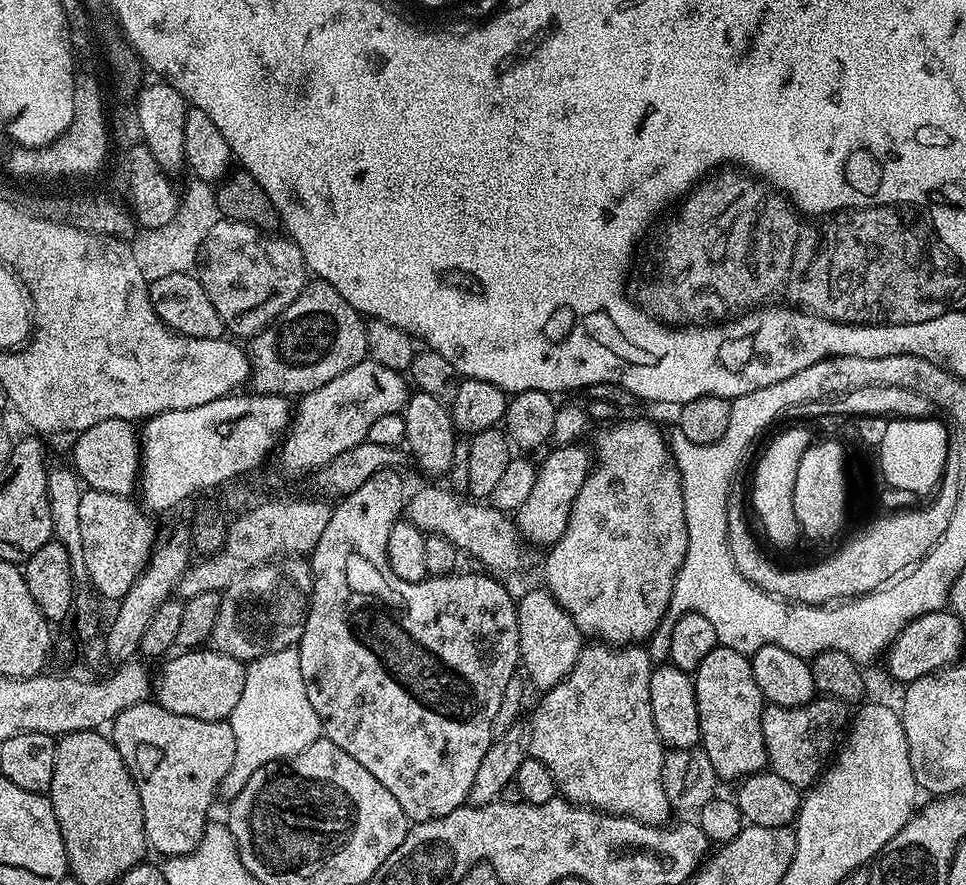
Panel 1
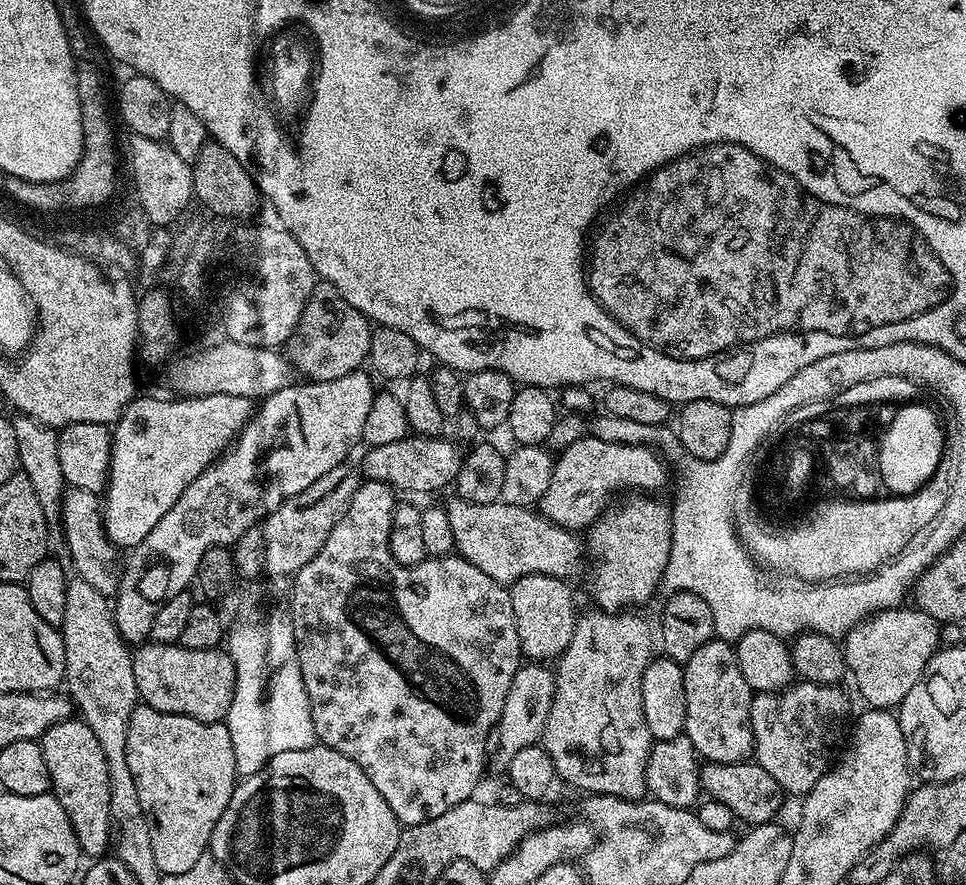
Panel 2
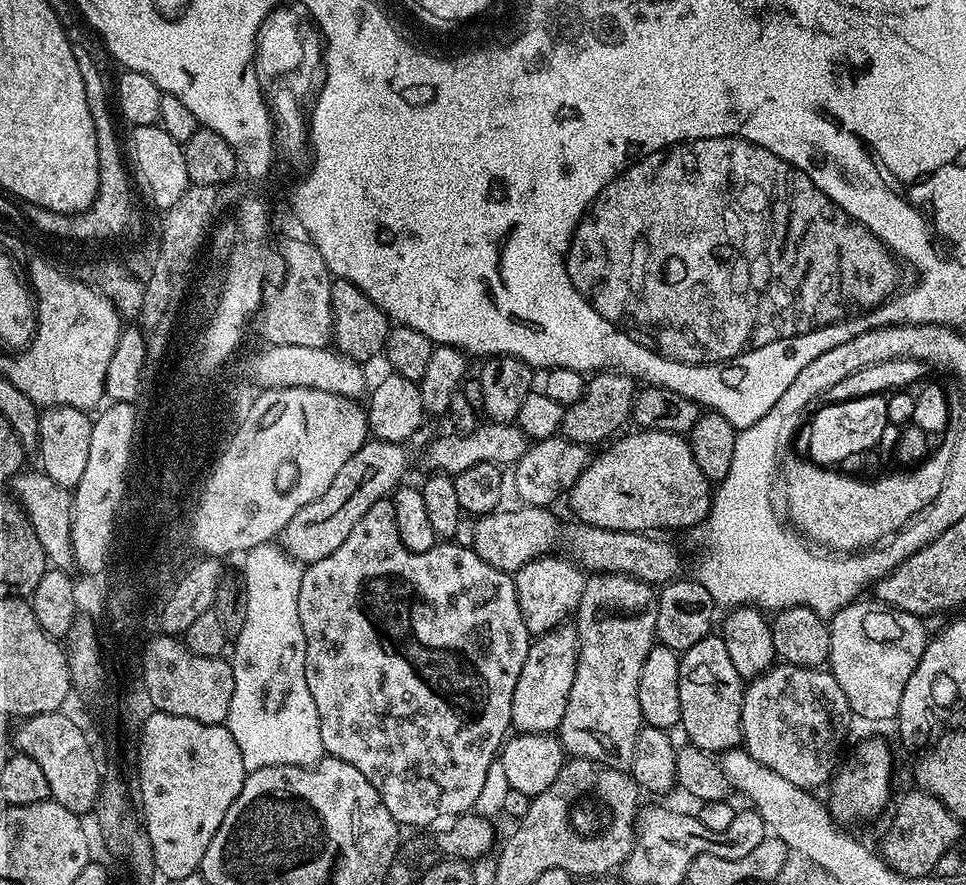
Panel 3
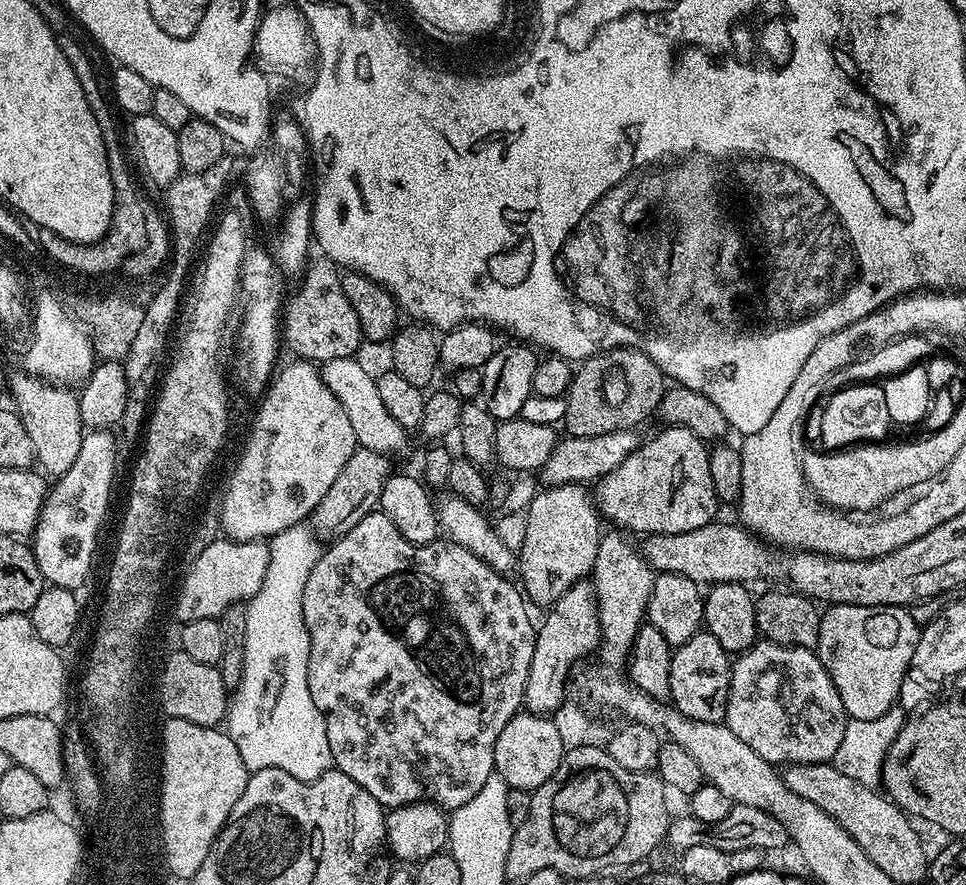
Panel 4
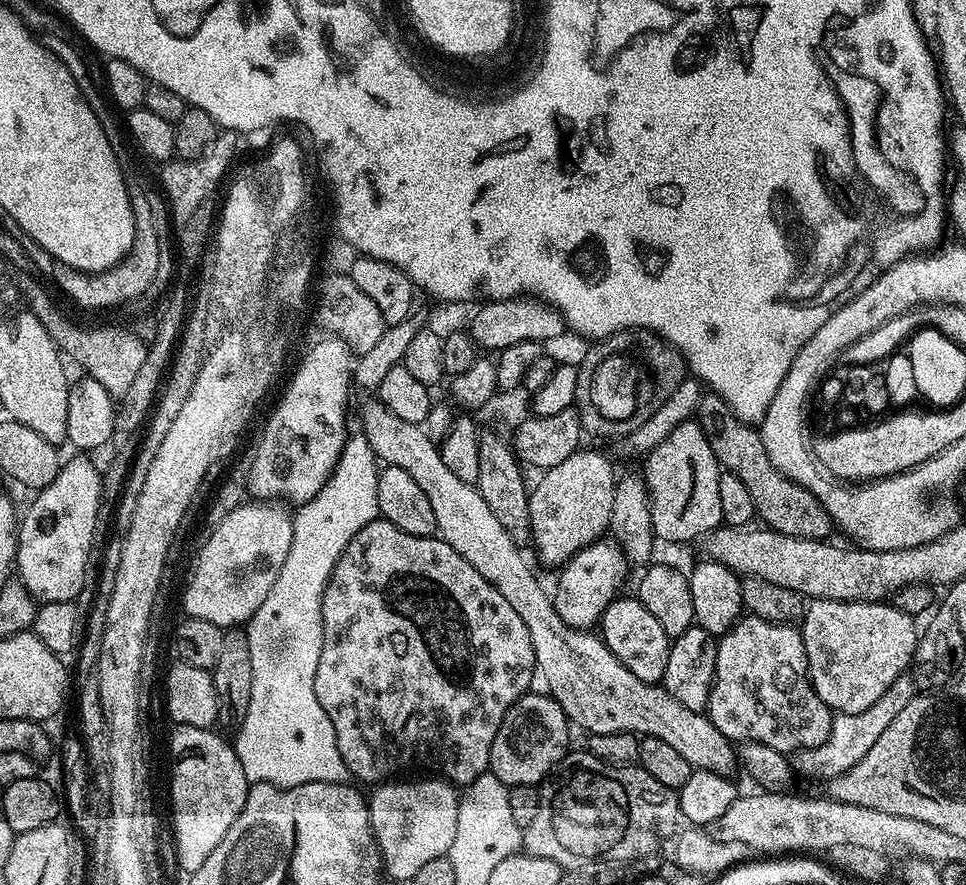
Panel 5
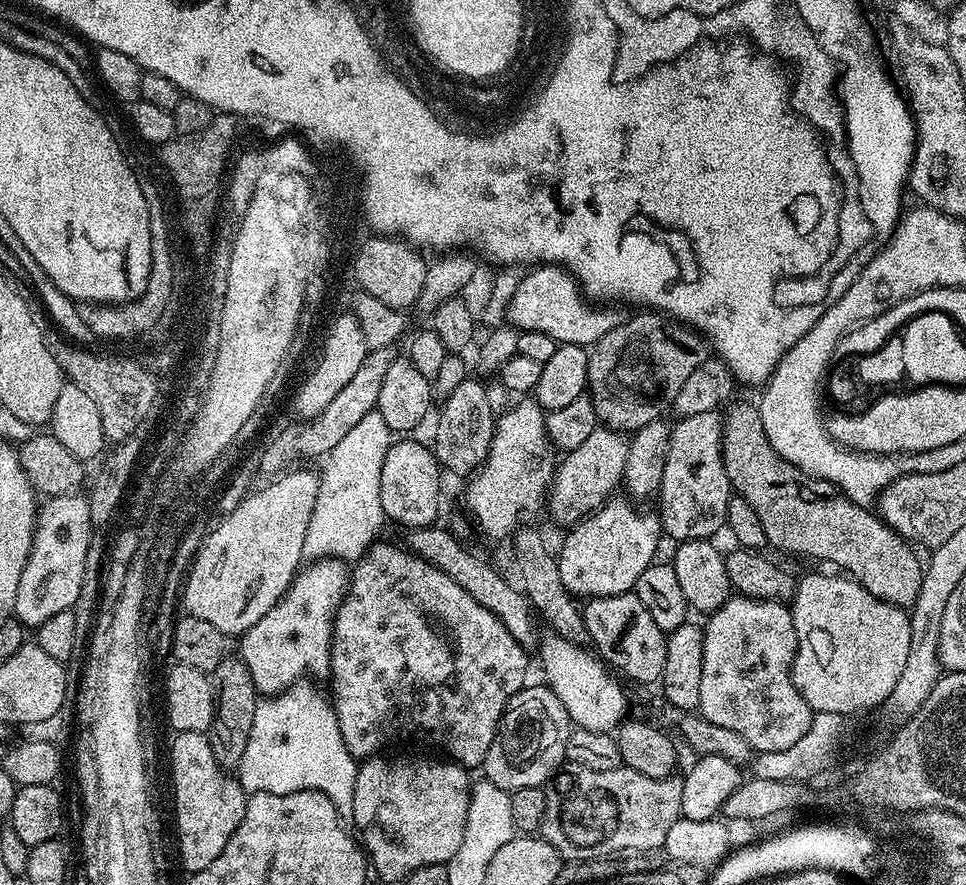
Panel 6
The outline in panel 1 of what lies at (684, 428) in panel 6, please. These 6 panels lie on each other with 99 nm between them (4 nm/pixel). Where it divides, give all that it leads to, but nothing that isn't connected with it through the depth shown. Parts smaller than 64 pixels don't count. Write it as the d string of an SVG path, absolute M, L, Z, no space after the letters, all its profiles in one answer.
M577 442L553 447L550 456L538 465L534 486L526 502L522 502L522 506L514 513L516 526L529 545L551 546L558 542L558 538L562 538L562 534L566 534L566 522L570 518L574 498L578 498L578 490L582 490L582 482L586 482L594 463L589 449L587 452L582 445Z

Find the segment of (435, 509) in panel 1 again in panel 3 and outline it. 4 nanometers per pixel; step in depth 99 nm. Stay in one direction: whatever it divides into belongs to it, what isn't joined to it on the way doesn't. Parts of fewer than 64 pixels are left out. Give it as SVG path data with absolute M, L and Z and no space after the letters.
M515 507L509 512L487 512L473 523L476 525L472 528L470 547L476 551L478 558L490 562L490 566L498 570L514 574L526 566L526 562L555 553L559 549L556 547L561 544L565 548L563 551L588 574L621 572L624 576L632 576L653 586L670 584L681 575L680 552L668 540L655 540L652 534L606 530L579 522L571 522L563 528L547 507Z

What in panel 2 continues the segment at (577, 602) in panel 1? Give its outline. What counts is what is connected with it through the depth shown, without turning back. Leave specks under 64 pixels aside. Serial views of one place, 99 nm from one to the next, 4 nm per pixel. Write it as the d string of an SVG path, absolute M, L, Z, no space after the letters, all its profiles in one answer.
M633 495L629 504L624 504L620 512L605 511L603 516L592 523L586 532L586 552L589 557L596 559L592 568L592 577L588 580L588 588L592 591L592 600L597 609L606 612L632 610L635 604L644 604L656 588L661 587L664 579L666 564L670 562L670 548L672 546L672 509L666 503L656 500L660 498L645 498L643 495Z

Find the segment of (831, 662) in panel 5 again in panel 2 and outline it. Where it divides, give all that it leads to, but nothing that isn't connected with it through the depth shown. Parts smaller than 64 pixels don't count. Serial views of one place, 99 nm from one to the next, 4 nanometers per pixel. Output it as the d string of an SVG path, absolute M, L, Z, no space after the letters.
M915 606L887 608L874 612L862 622L858 622L842 638L844 649L844 666L847 675L852 676L860 696L869 709L895 709L906 698L910 690L914 690L914 682L926 670L930 658L941 647L940 624L930 614L921 612Z

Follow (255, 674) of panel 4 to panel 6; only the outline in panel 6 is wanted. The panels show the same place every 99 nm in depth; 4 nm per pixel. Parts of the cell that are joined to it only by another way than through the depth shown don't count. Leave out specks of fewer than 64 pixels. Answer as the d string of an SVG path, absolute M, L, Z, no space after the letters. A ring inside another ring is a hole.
M372 411L344 435L342 442L323 457L324 469L319 469L320 485L310 526L306 526L304 560L337 559L355 562L377 543L380 527L386 524L382 510L382 462L386 450L394 443L394 434L386 426L382 414ZM297 682L286 691L257 703L238 779L248 794L321 792L332 799L341 818L348 818L352 815L357 767L357 757L346 750L346 742L342 740L336 709L308 682Z

